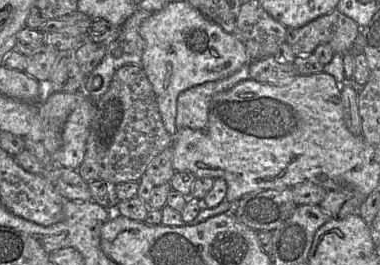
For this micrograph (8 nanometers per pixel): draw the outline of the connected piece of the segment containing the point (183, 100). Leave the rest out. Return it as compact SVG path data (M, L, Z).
M244 65L224 79L196 85L181 92L177 98L176 129L204 129L207 125L209 106L213 96L248 79L250 79L249 65Z

